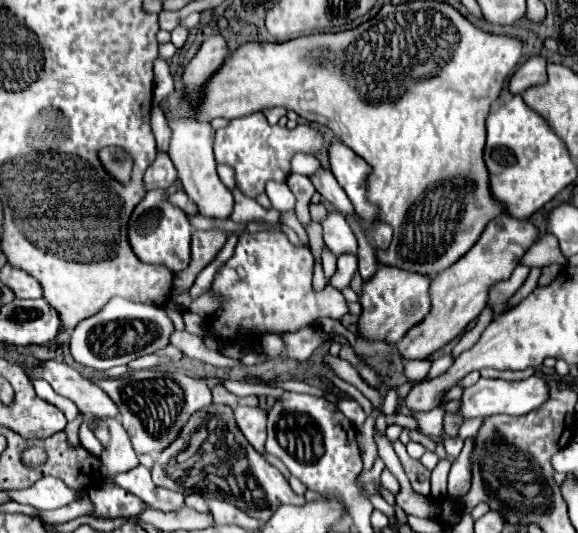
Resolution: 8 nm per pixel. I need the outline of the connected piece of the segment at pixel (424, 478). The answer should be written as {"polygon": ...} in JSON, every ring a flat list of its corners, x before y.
{"polygon":[[394,440,392,446,394,446,394,450,396,450,396,454,404,466,404,472,412,484,412,490,422,494,422,496,428,496,430,494,430,472,418,460,412,460,406,454,406,446,400,440]]}

